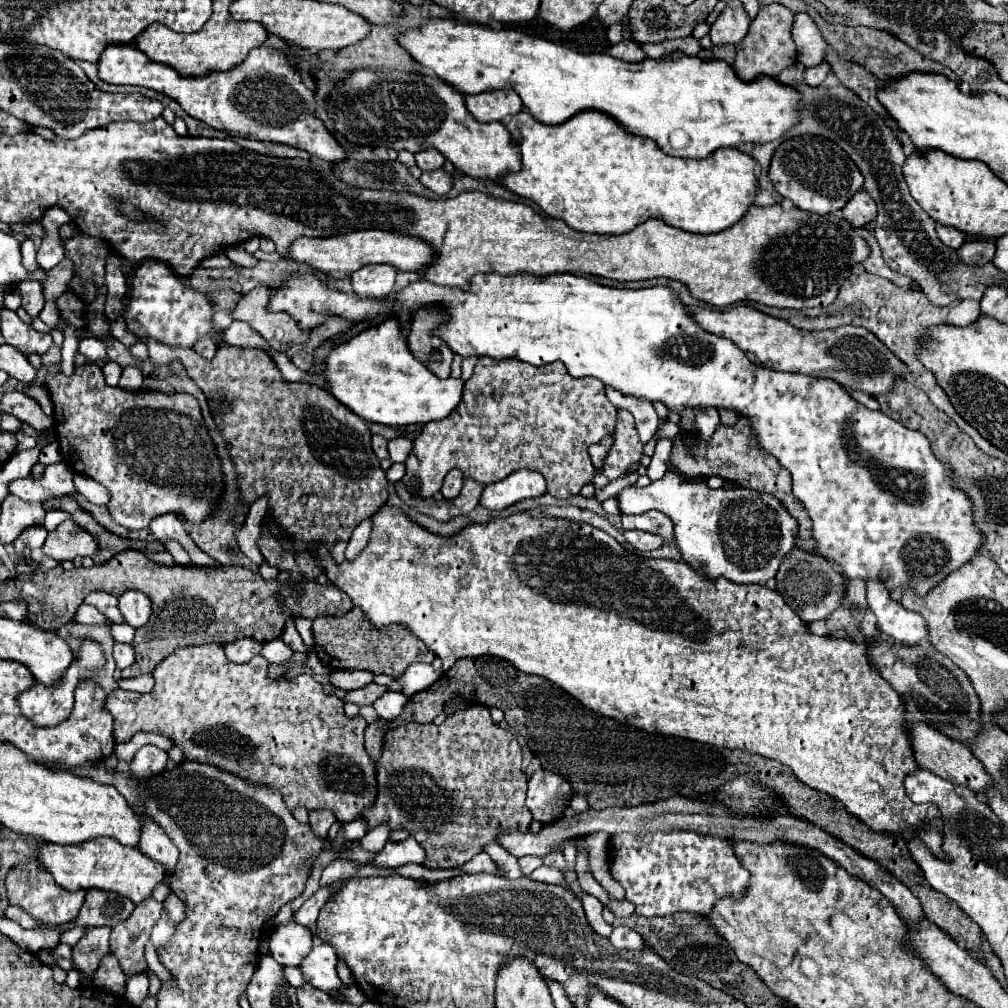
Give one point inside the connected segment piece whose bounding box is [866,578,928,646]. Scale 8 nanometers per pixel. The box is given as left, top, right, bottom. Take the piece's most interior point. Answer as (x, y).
(908, 628)

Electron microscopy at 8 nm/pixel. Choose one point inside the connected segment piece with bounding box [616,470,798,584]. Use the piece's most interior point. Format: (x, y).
(742, 535)

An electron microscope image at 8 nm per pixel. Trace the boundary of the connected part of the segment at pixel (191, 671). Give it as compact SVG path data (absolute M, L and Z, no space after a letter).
M204 644L204 646L186 646L176 652L172 652L162 664L156 666L154 670L154 690L150 694L134 694L126 690L114 690L112 694L106 696L106 710L114 718L114 740L116 744L128 742L136 732L160 732L166 734L174 740L178 748L184 750L186 760L198 760L202 764L212 764L218 768L226 768L228 772L236 772L238 776L246 780L254 780L254 784L266 784L276 790L280 790L288 810L294 810L296 806L306 806L308 810L318 810L318 808L330 808L340 822L352 822L358 820L364 812L364 808L370 808L376 802L376 762L370 766L370 756L366 754L364 748L364 728L366 720L362 716L356 718L346 718L344 714L344 702L340 702L338 696L328 694L310 674L302 674L296 680L270 680L268 678L268 662L262 656L254 656L248 664L234 664L226 658L224 646L222 644Z

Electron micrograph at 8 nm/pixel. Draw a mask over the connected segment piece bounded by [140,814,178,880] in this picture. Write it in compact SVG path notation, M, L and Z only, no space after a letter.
M142 814L140 822L144 824L144 832L140 836L140 852L144 852L144 856L150 856L152 860L160 862L166 868L166 880L168 880L176 868L178 848L164 834L164 830L160 826L156 826L148 816Z

